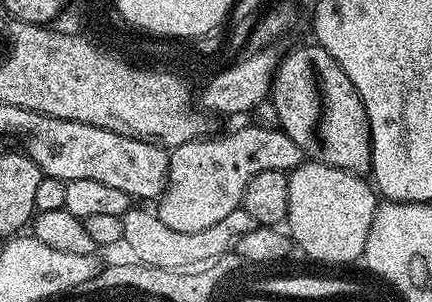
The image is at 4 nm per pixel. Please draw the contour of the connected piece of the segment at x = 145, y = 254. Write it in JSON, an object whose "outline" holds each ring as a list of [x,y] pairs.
{"outline":[[[136,207],[129,208],[123,216],[123,222],[123,244],[128,244],[129,251],[133,253],[131,256],[137,262],[150,264],[152,267],[176,270],[191,270],[193,267],[203,267],[208,265],[209,262],[216,261],[224,253],[233,252],[238,239],[242,239],[242,235],[246,235],[246,231],[254,231],[257,226],[254,215],[250,215],[250,211],[246,211],[243,207],[230,211],[230,215],[225,215],[219,223],[214,223],[214,227],[206,227],[206,231],[170,231],[170,227],[166,227],[166,223],[162,223],[162,219],[155,212],[147,213],[146,210],[136,209]]]}

